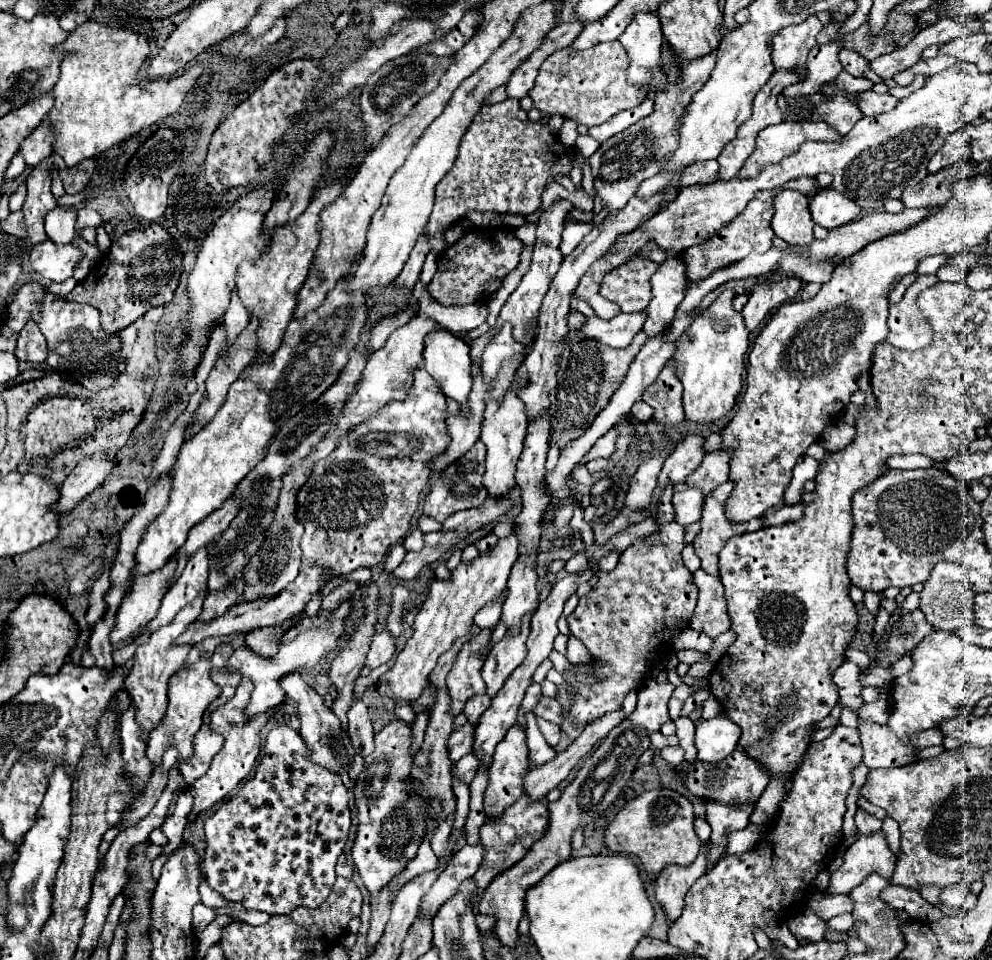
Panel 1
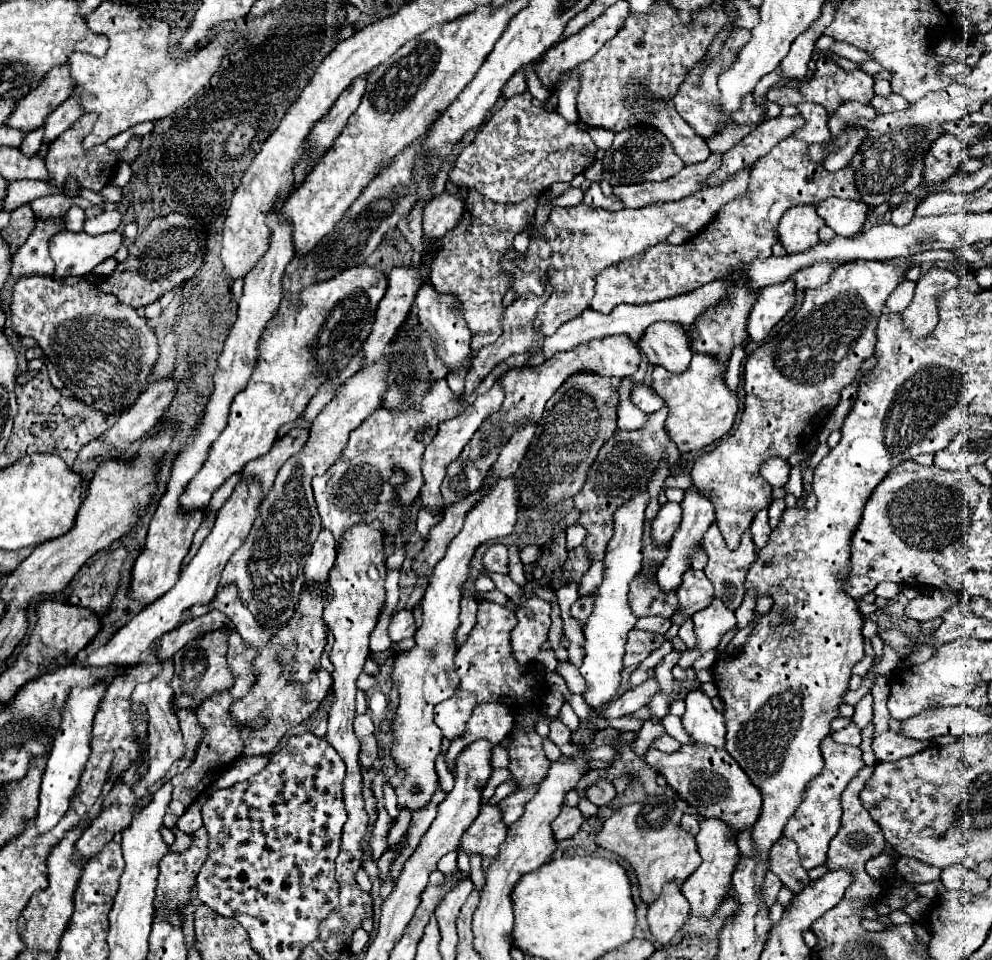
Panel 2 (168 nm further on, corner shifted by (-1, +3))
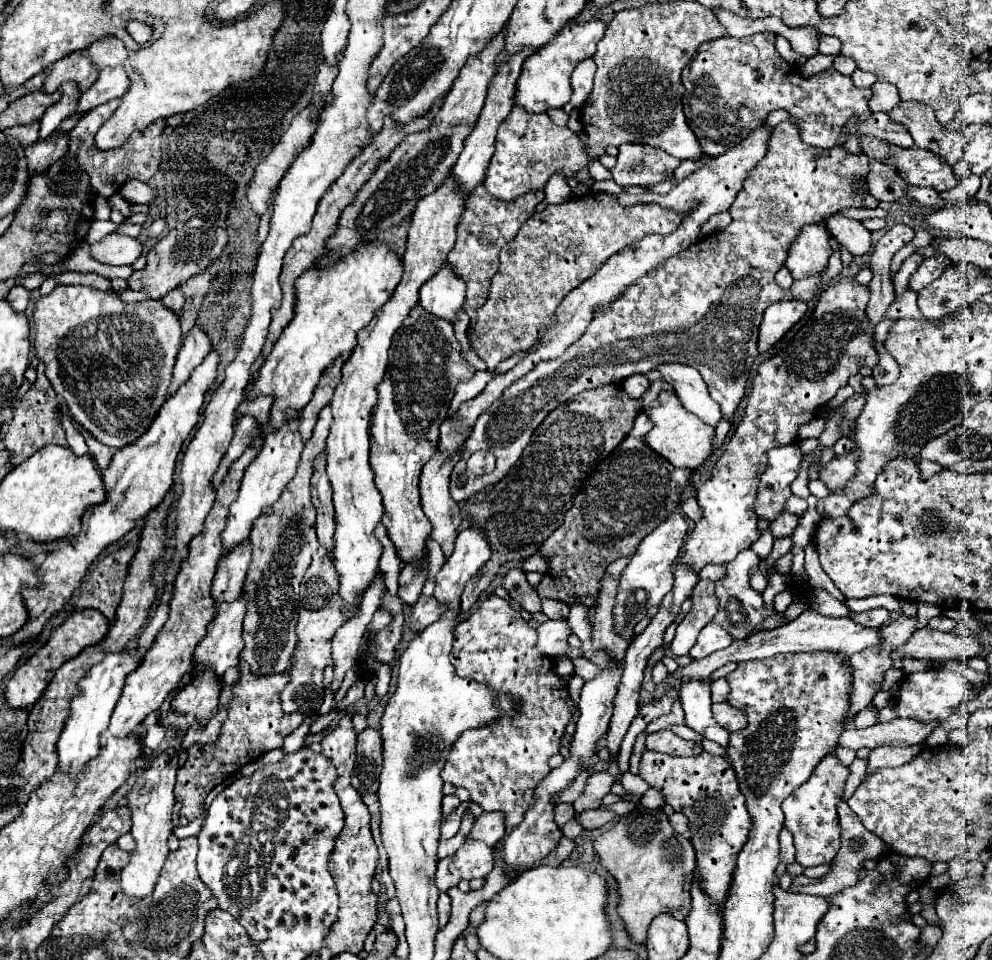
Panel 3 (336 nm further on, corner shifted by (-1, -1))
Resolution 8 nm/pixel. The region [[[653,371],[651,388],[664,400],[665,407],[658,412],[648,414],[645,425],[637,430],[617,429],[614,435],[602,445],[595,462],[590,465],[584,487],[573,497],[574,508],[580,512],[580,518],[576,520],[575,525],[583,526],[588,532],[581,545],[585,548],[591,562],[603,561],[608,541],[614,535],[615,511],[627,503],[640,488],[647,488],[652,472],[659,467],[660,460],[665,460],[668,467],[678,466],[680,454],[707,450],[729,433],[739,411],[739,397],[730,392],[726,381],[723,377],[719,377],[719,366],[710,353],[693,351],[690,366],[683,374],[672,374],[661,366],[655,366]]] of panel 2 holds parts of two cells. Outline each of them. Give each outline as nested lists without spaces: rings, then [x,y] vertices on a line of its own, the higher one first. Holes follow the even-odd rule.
[[[693,351],[690,366],[683,374],[672,374],[661,366],[653,371],[651,388],[664,400],[668,412],[665,432],[681,454],[707,450],[729,433],[739,411],[739,397],[719,377],[719,366],[710,353]]]
[[[667,408],[647,415],[645,425],[637,430],[619,430],[602,445],[598,456],[590,465],[584,487],[573,497],[574,508],[580,512],[575,525],[586,529],[582,546],[591,562],[603,561],[606,546],[614,535],[614,513],[627,503],[640,488],[647,488],[652,472],[665,460],[668,467],[680,464],[680,451],[665,432]]]

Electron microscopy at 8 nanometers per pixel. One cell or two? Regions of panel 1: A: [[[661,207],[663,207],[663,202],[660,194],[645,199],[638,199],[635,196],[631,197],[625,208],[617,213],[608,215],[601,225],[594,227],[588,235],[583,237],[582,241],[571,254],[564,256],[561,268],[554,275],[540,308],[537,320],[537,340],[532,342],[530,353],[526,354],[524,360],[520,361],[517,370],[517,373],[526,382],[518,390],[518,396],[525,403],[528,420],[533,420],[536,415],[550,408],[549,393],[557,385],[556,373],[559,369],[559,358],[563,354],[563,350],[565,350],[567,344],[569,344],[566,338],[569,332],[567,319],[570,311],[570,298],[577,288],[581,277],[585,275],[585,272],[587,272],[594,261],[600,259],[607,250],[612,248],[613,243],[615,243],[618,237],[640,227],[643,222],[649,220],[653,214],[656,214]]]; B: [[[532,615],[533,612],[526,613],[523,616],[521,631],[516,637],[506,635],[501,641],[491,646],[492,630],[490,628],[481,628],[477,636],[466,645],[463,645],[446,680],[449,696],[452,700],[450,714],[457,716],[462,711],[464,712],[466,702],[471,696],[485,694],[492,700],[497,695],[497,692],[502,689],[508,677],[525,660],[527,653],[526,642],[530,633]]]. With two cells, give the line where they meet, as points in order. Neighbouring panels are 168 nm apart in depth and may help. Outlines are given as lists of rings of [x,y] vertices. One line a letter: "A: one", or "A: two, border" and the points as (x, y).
A: one
B: two, border (491, 646), (483, 657), (481, 668), (481, 678), (485, 686), (485, 693)

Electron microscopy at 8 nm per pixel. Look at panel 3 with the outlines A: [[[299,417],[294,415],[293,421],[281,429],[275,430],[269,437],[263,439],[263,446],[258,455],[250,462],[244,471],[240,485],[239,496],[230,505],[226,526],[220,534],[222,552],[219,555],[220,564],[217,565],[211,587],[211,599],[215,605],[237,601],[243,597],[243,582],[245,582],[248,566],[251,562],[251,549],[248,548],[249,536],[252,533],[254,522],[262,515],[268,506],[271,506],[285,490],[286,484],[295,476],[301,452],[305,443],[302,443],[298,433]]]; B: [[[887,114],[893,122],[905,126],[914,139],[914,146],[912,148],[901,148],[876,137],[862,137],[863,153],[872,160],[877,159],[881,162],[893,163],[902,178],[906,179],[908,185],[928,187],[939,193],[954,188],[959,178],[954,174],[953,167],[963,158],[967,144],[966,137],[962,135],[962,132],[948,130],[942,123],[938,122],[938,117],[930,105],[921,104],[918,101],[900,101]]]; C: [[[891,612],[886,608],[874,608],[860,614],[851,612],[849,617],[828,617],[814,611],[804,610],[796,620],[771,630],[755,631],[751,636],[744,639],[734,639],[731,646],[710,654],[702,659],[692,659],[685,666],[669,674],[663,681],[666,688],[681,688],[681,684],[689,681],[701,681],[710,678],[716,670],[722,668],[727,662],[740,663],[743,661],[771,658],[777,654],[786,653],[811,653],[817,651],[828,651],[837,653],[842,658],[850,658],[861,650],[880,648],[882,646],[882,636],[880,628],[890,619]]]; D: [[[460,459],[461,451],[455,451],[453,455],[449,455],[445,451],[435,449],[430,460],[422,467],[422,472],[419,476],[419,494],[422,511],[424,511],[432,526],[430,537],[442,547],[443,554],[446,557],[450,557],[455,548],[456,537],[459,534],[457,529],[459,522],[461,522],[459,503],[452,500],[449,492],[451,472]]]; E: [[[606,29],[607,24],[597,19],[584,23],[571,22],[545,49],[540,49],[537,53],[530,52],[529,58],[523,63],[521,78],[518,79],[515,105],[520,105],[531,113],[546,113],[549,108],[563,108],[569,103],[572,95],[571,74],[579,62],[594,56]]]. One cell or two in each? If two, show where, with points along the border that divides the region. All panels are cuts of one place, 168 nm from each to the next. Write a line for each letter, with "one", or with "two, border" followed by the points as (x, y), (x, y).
A: two, border (248, 539), (245, 539), (220, 562)
B: two, border (914, 145), (930, 149), (952, 167)
C: two, border (848, 617), (866, 626), (879, 628)
D: one
E: one

